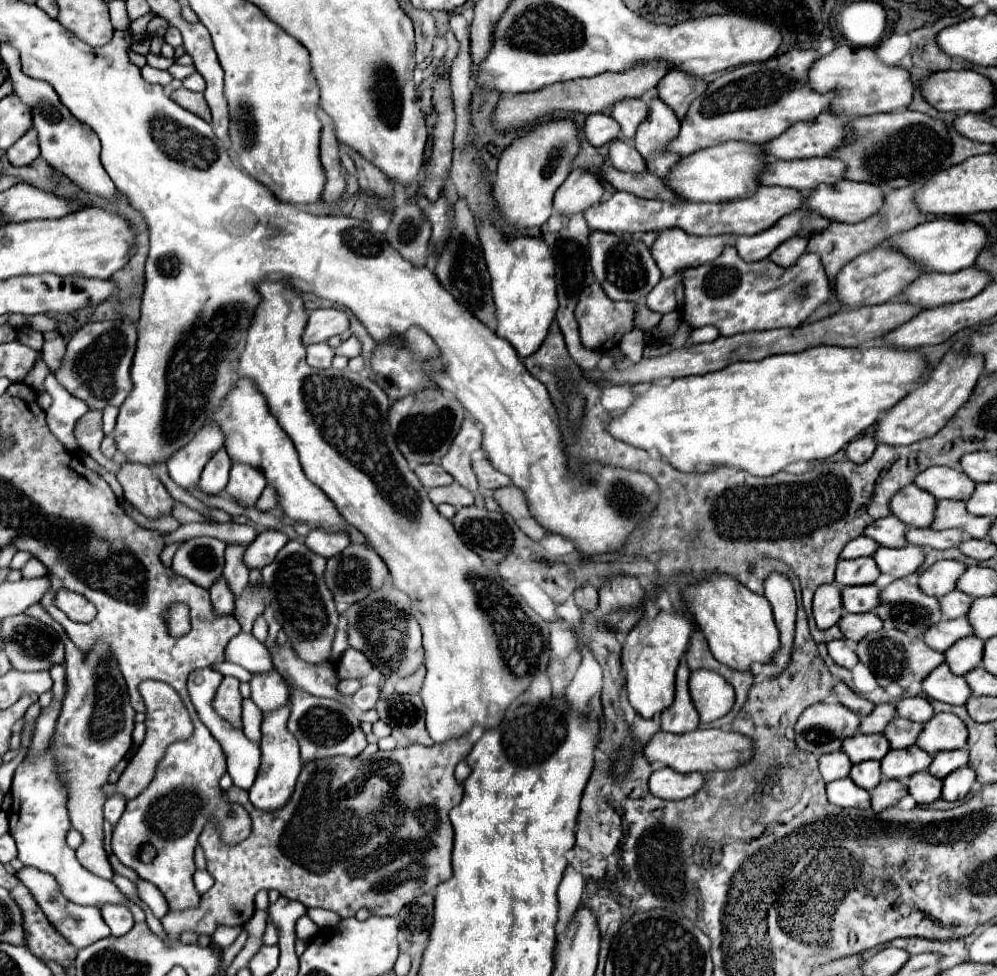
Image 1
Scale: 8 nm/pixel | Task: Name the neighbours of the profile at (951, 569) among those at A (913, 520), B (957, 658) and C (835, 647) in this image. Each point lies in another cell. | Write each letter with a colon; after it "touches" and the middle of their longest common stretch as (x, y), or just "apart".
A: apart
B: apart
C: apart

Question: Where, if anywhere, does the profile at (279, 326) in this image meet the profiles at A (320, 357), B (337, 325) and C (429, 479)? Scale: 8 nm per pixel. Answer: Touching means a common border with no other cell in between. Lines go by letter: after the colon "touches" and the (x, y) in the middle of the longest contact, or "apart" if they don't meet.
A: touches (313, 366)
B: touches (303, 330)
C: touches (419, 480)

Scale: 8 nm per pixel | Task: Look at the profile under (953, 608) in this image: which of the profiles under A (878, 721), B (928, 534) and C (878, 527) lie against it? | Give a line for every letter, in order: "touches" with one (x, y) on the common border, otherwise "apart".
A: apart
B: apart
C: apart

